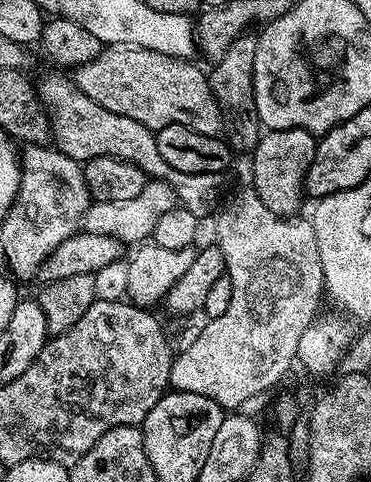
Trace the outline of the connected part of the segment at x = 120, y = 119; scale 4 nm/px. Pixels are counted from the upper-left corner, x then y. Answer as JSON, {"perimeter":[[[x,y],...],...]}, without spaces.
{"perimeter":[[[66,73],[47,74],[38,79],[37,93],[44,111],[49,119],[54,149],[69,156],[73,161],[86,164],[94,158],[119,158],[123,162],[131,162],[147,173],[148,179],[167,182],[173,188],[178,205],[184,206],[193,216],[200,220],[206,214],[214,215],[224,201],[223,174],[213,172],[177,172],[177,168],[169,168],[157,152],[155,135],[137,120],[129,116],[121,116],[117,112],[109,112],[109,108],[101,108],[97,100],[89,100],[85,92],[81,92]]]}

